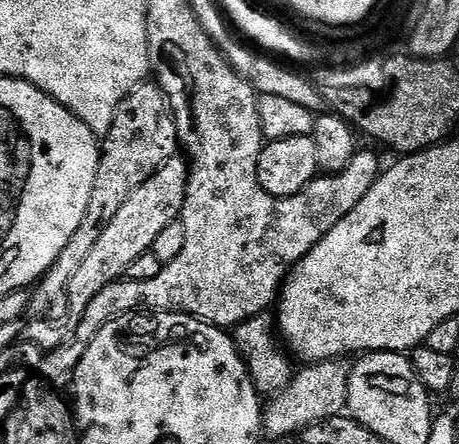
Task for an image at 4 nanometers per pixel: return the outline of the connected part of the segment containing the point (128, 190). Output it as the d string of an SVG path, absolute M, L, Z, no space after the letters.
M144 81L134 87L121 101L113 125L102 140L97 181L93 181L93 193L89 196L89 209L85 209L85 218L81 225L77 225L73 237L69 237L65 249L61 249L61 257L57 257L57 261L30 292L29 311L32 316L46 316L53 304L62 300L69 289L69 281L73 281L77 269L81 269L101 233L105 233L107 226L113 222L113 217L117 217L121 205L125 205L125 201L129 201L129 197L133 197L138 187L145 185L145 181L149 181L149 177L153 177L153 173L157 173L157 169L161 169L165 161L176 155L180 147L177 125L171 115L171 104L158 82Z

